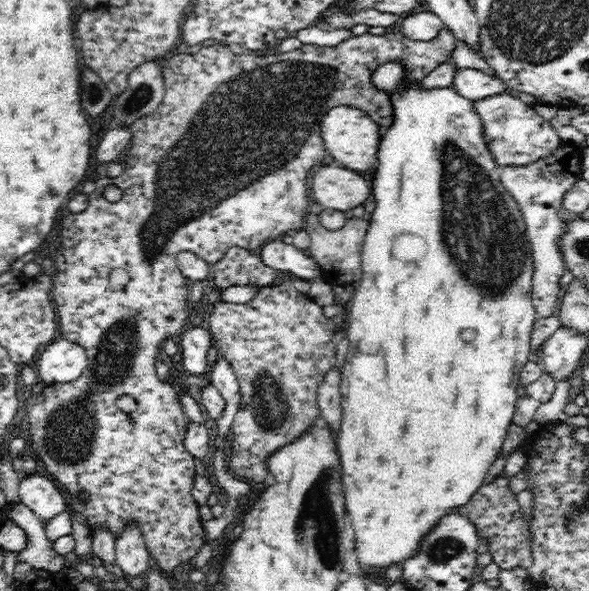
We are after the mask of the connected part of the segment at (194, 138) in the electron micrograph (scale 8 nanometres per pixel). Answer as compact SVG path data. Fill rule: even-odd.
M449 28L439 30L433 40L419 41L409 39L403 35L403 31L385 32L382 35L364 33L359 36L349 37L337 46L315 46L314 44L302 44L301 48L291 52L270 55L235 55L227 46L219 43L206 43L197 54L178 53L169 58L162 69L162 78L165 79L165 94L161 104L151 114L138 118L130 126L132 137L130 147L125 156L125 170L118 177L100 178L95 183L95 189L88 194L86 209L80 213L69 213L62 220L61 245L55 254L55 268L57 272L52 276L52 294L54 308L59 317L59 335L69 341L75 341L88 355L88 366L77 380L64 383L49 383L38 394L33 394L27 399L27 422L31 425L29 430L29 442L39 456L39 460L47 466L47 472L51 478L55 478L61 487L69 492L69 502L75 512L85 515L91 536L97 529L109 529L117 538L125 525L137 525L141 529L143 541L154 559L157 568L163 572L171 572L182 563L193 558L199 549L206 543L207 538L203 532L203 520L199 516L199 505L192 495L194 485L195 458L185 449L184 438L188 430L189 420L181 408L180 397L171 386L165 384L157 377L155 363L164 358L162 343L166 338L183 333L185 324L189 322L189 315L193 312L186 287L185 276L176 263L178 252L189 251L205 259L209 264L218 263L220 258L231 247L239 247L256 252L265 243L278 240L285 234L299 231L304 226L306 215L312 202L307 194L307 174L313 166L319 166L323 160L327 160L326 148L301 148L301 128L309 130L311 126L317 128L317 124L332 108L353 107L366 112L382 129L392 123L392 104L390 96L382 90L375 89L371 83L370 74L381 64L387 61L397 61L405 67L406 82L423 81L436 66L446 60L451 61L451 55L456 45L456 38ZM109 184L115 184L121 188L122 197L119 201L110 203L103 197L103 190ZM129 394L136 401L136 409L133 412L124 412L115 402L117 398ZM87 491L87 498L82 500L80 494Z

